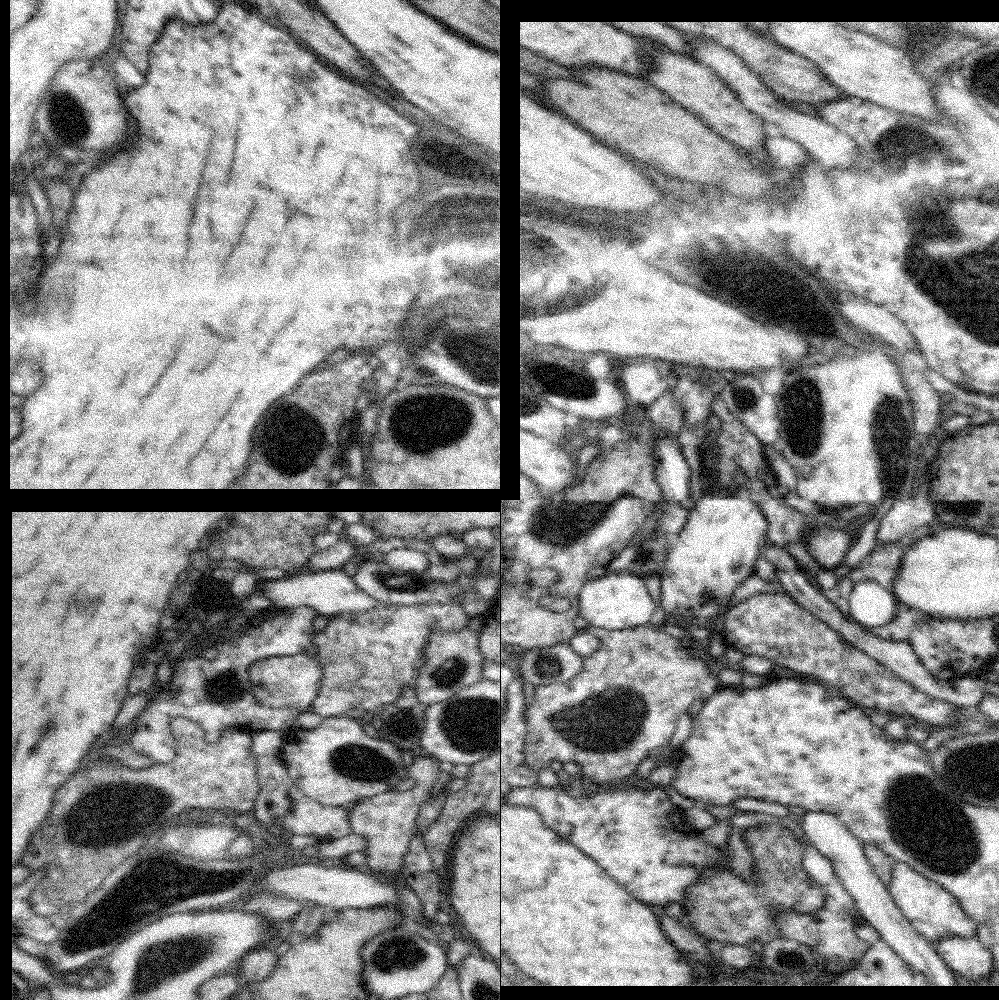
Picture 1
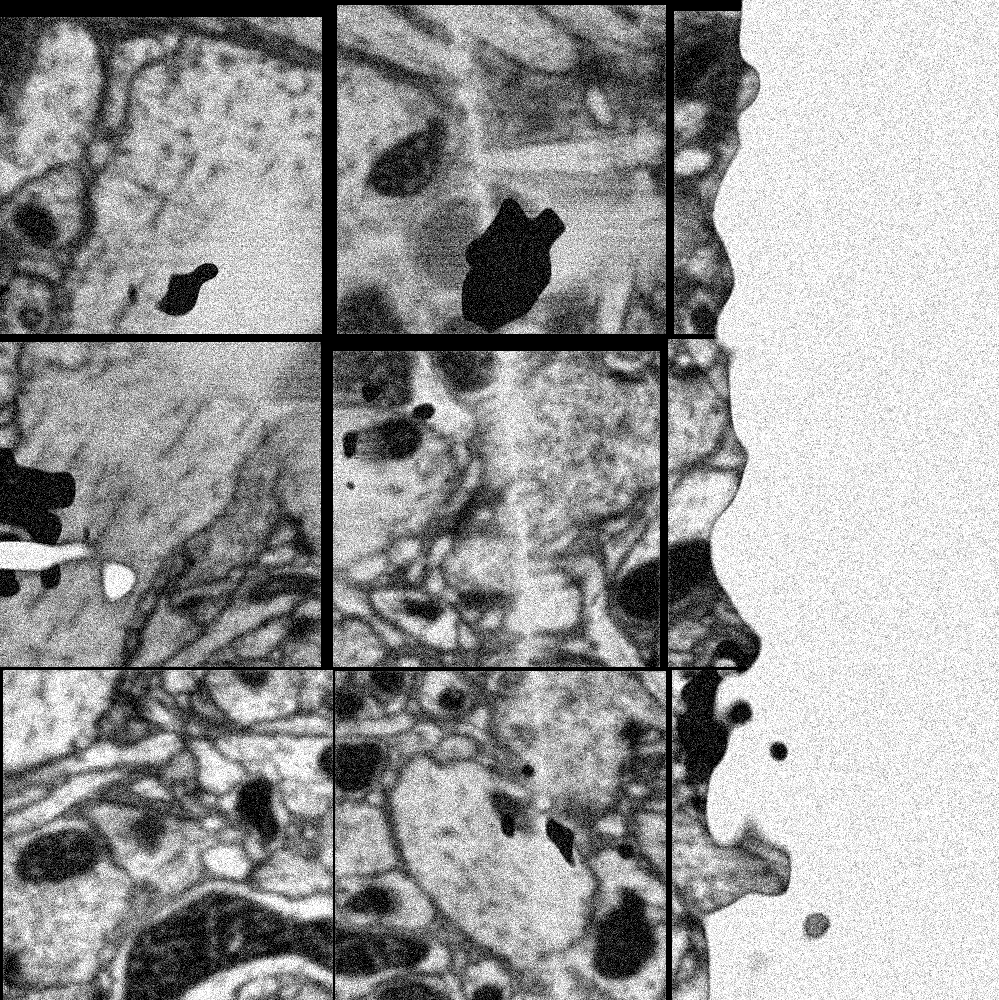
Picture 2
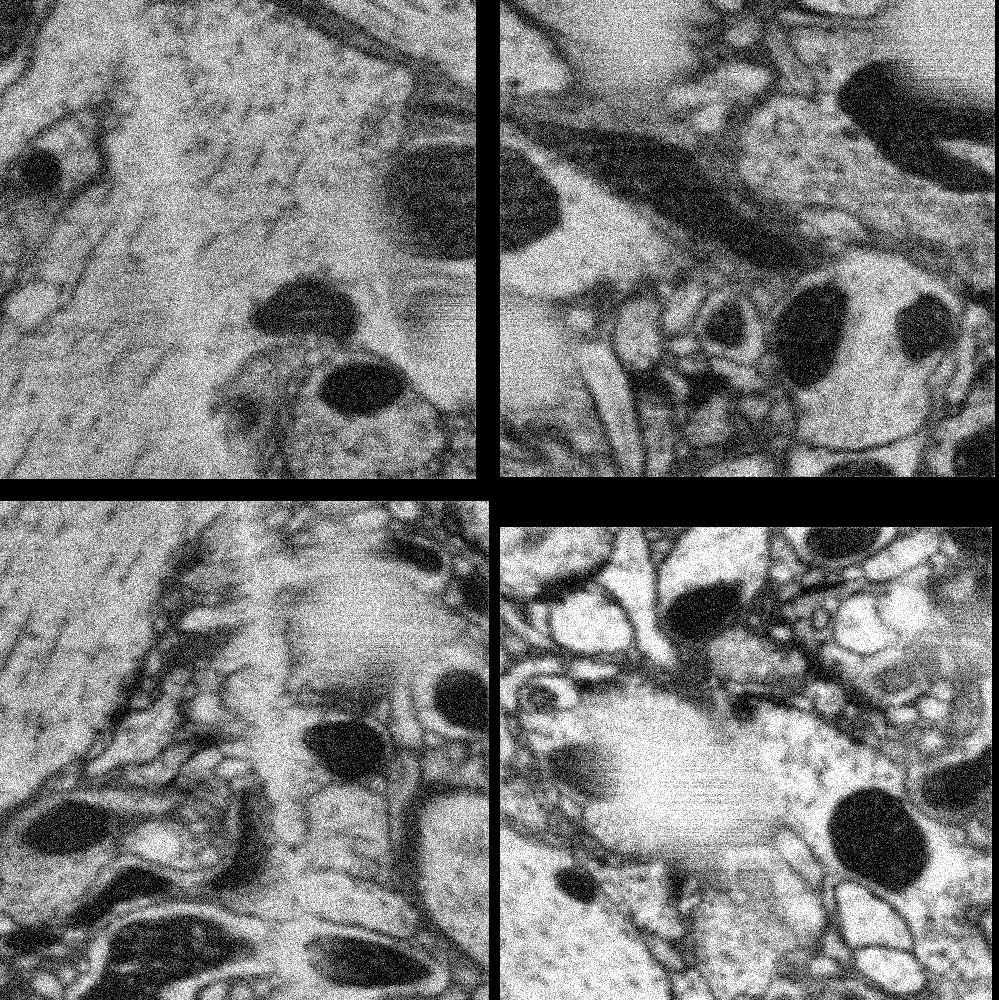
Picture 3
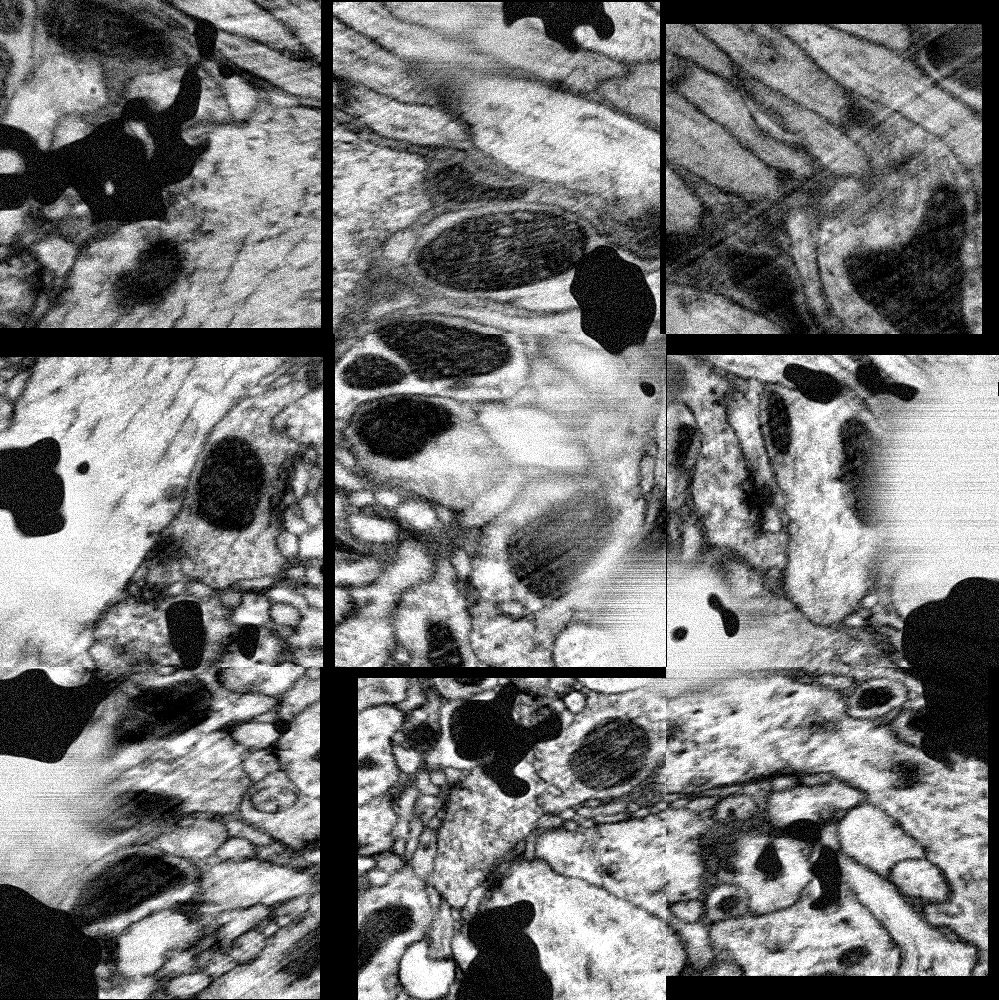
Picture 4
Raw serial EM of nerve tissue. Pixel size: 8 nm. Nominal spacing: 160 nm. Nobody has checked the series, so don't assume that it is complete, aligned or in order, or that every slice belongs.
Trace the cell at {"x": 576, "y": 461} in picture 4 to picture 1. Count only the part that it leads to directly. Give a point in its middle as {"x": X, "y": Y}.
{"x": 553, "y": 470}

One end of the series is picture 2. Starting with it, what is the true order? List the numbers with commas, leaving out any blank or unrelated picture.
2, 3, 1, 4

